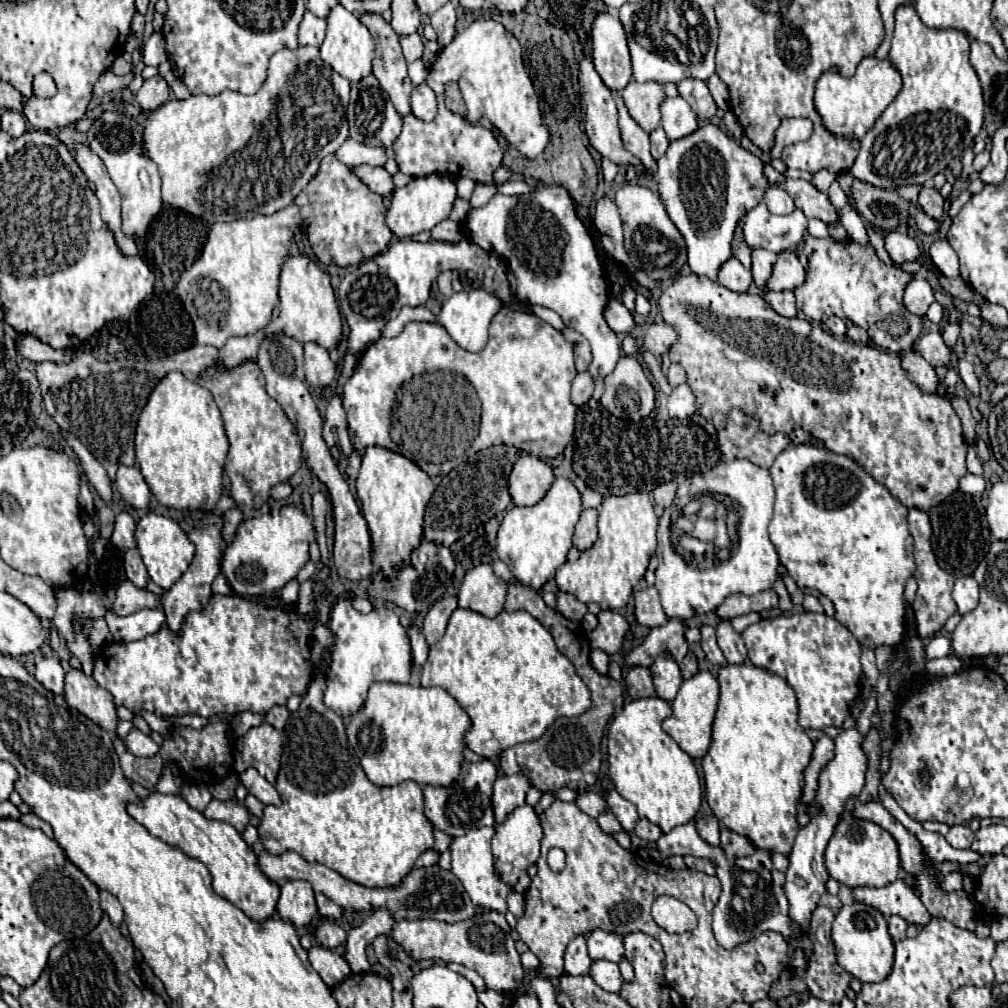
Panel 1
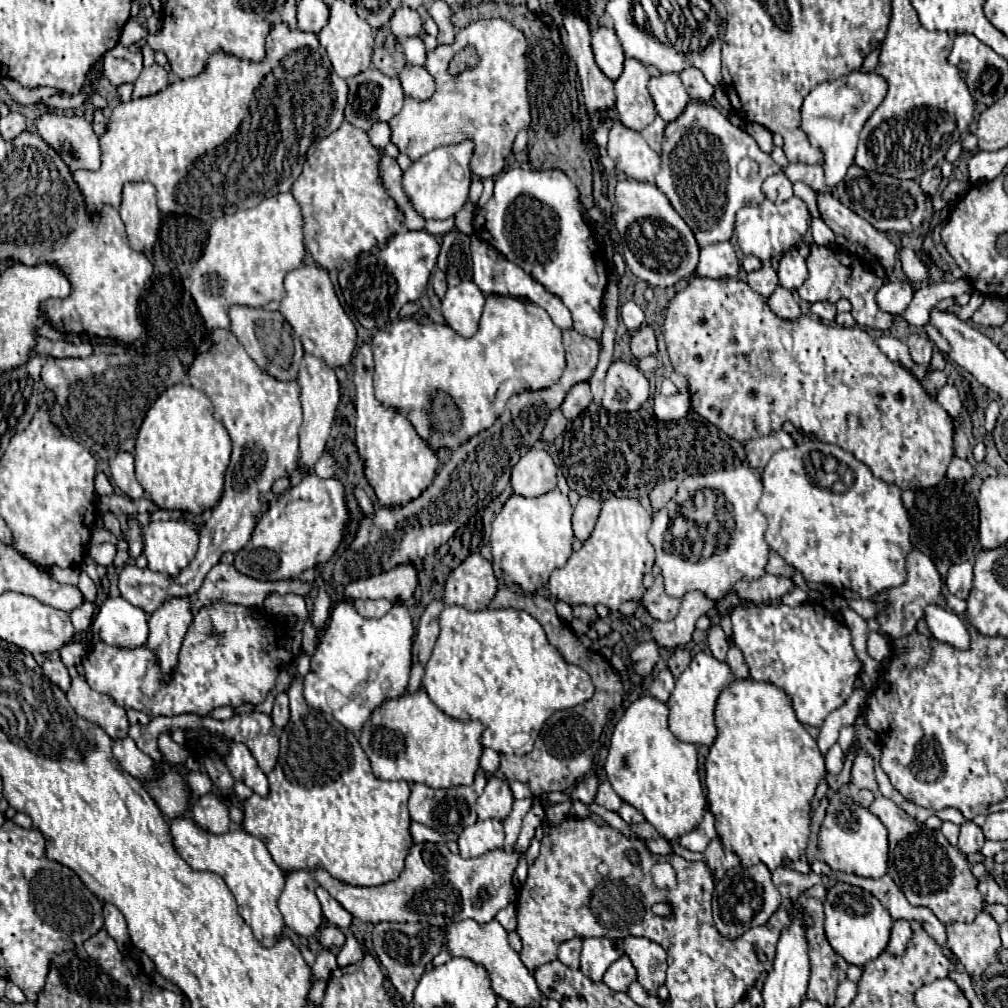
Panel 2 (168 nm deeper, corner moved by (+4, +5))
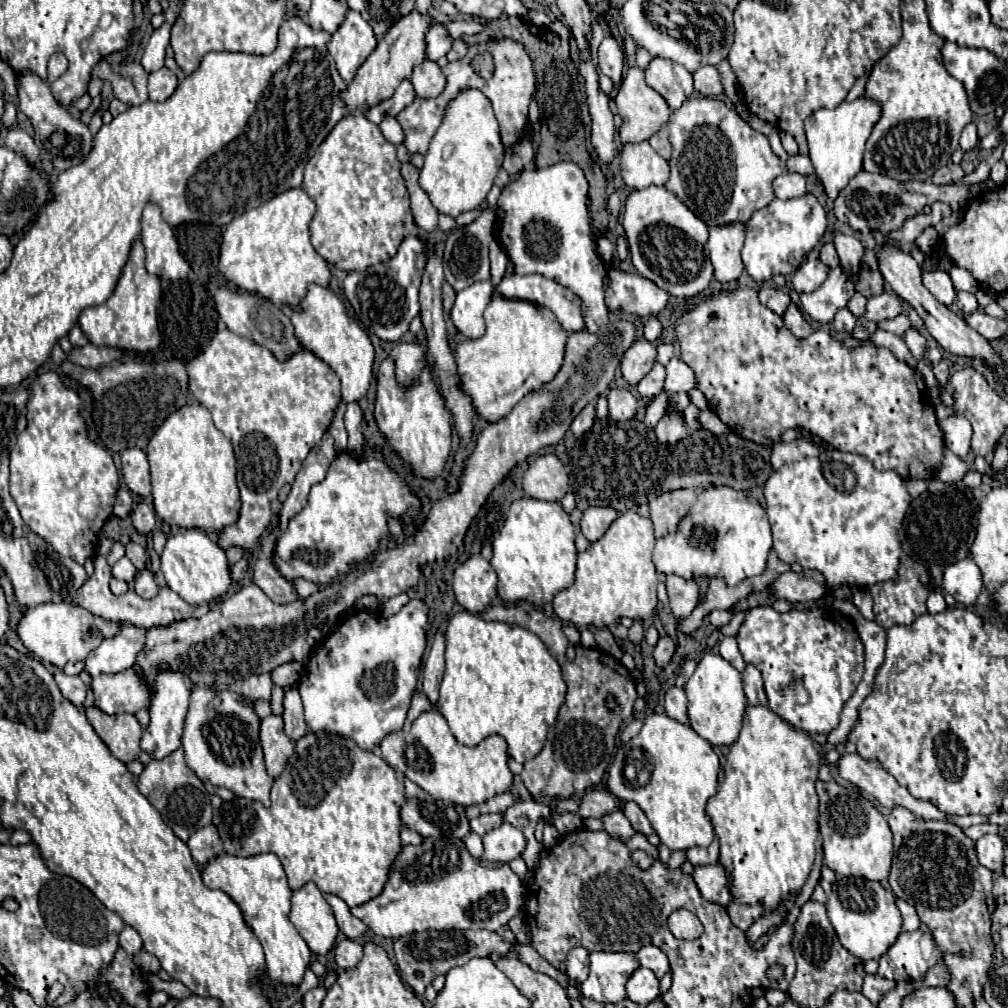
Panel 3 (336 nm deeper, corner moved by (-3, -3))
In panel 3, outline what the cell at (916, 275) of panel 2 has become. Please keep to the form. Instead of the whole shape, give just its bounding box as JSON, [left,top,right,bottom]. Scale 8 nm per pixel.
[922,270,956,306]

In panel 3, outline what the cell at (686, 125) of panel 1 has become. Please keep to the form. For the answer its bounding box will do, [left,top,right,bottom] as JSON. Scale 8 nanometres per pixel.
[644,56,694,110]

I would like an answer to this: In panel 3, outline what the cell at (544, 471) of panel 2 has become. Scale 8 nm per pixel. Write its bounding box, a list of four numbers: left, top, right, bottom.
[522,454,570,502]

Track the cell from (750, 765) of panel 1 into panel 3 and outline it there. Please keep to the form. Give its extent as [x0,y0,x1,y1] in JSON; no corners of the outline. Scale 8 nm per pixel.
[706,706,820,914]

